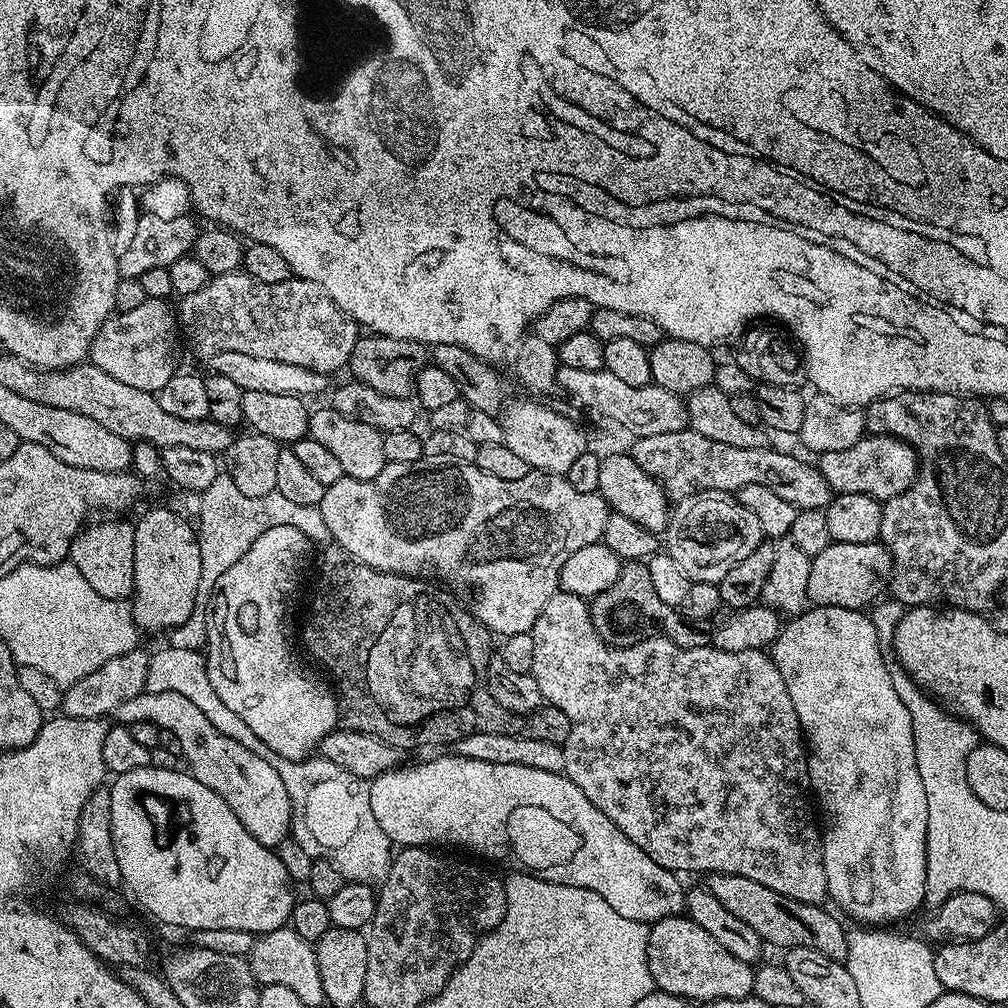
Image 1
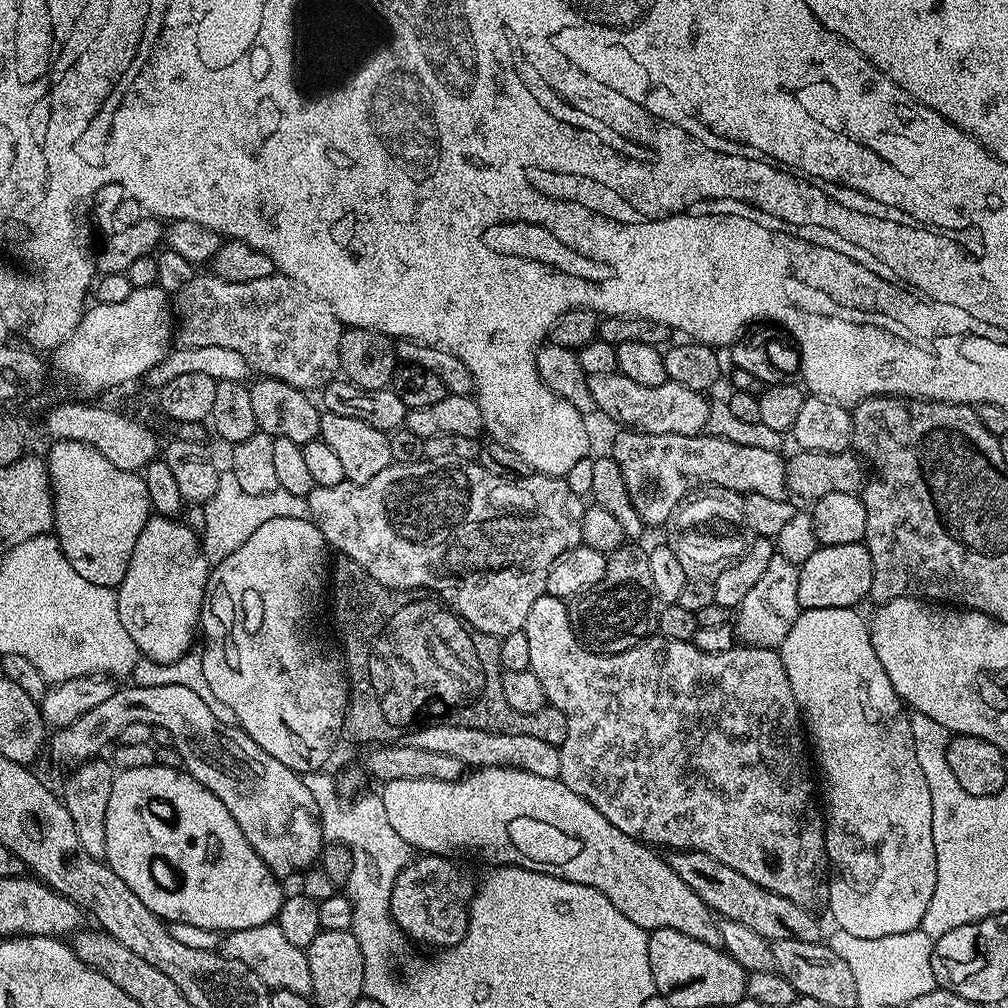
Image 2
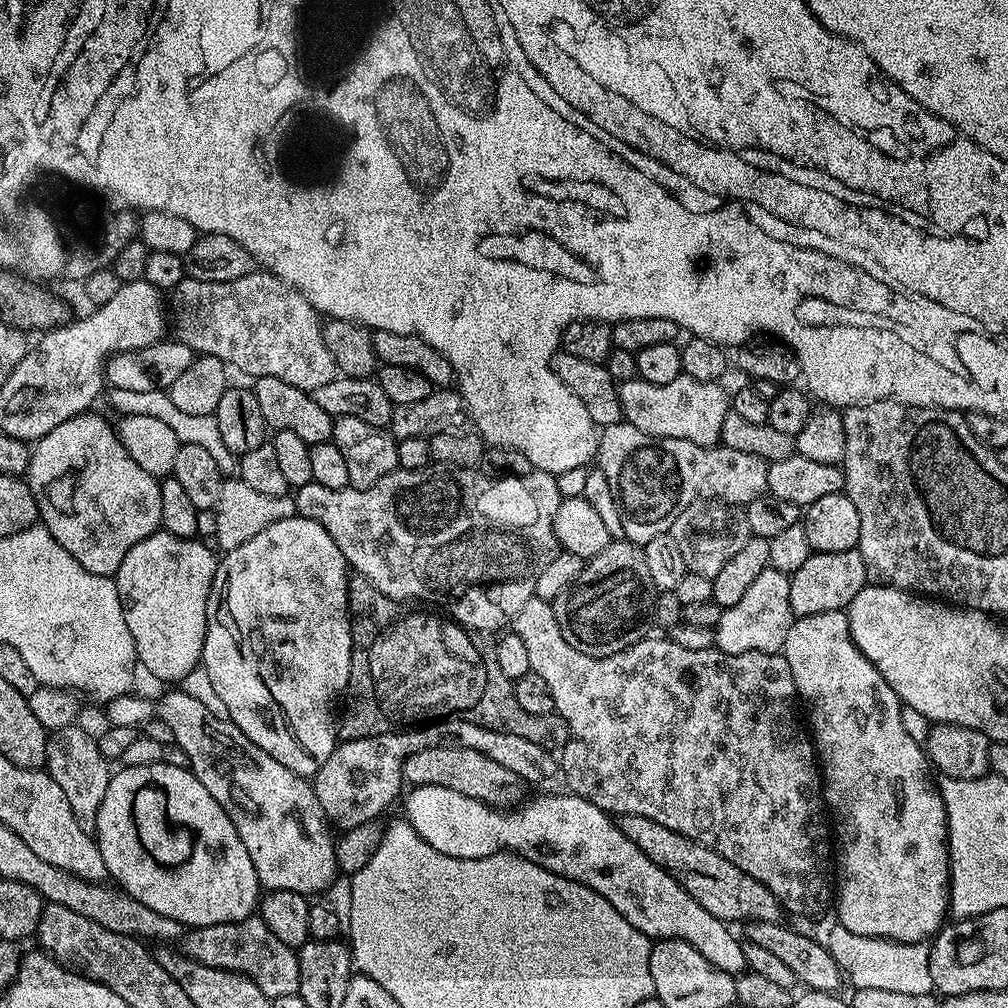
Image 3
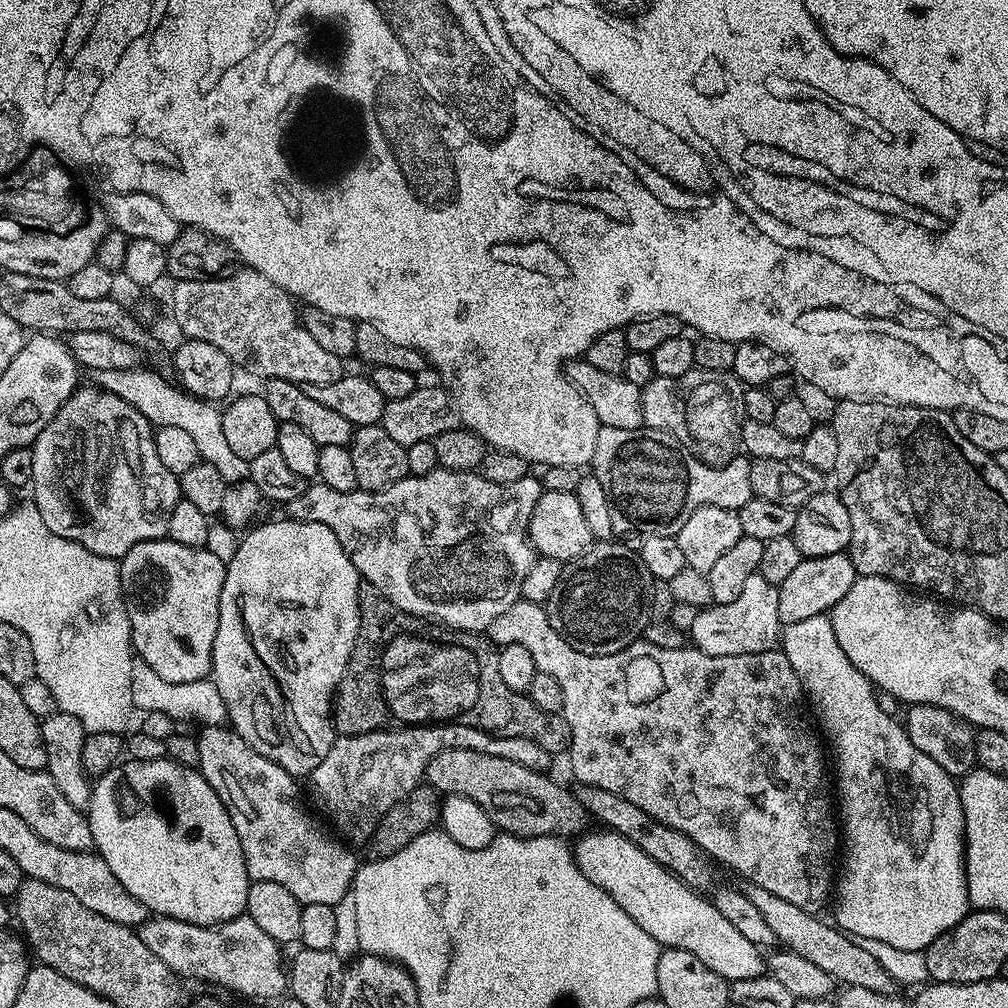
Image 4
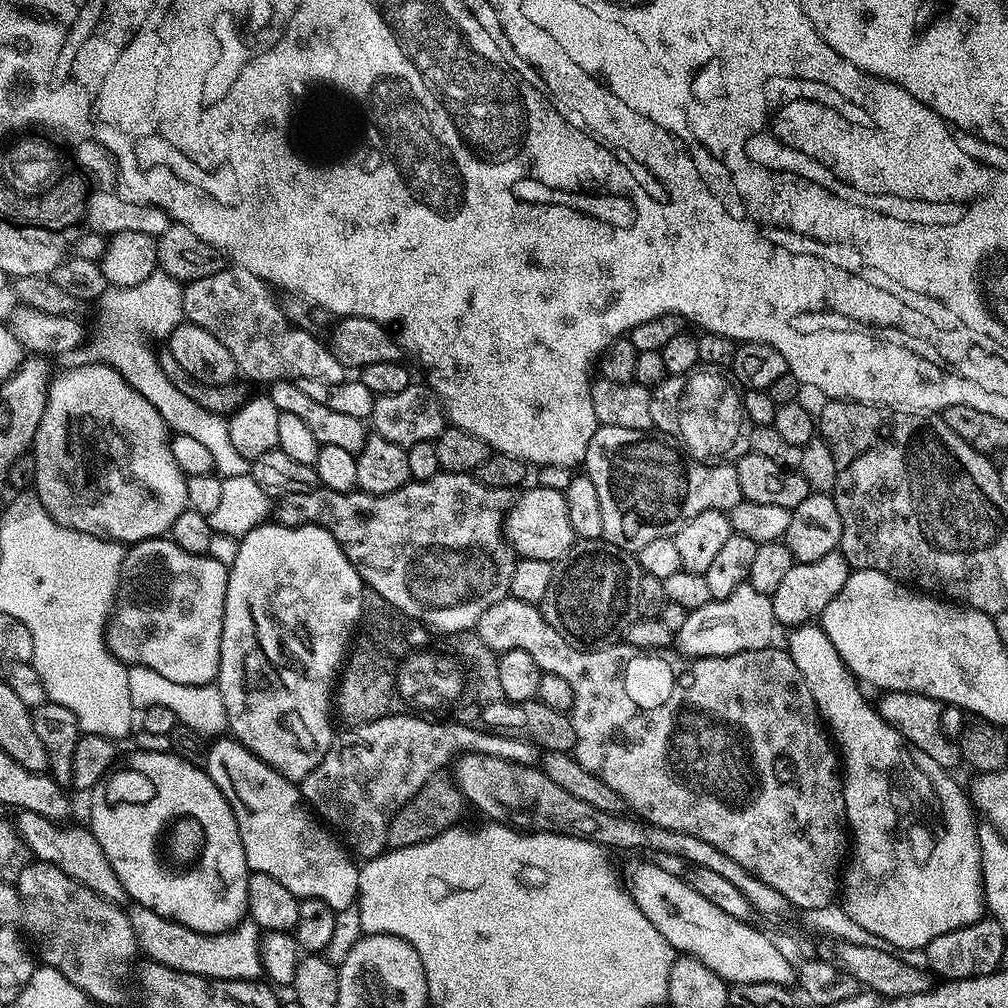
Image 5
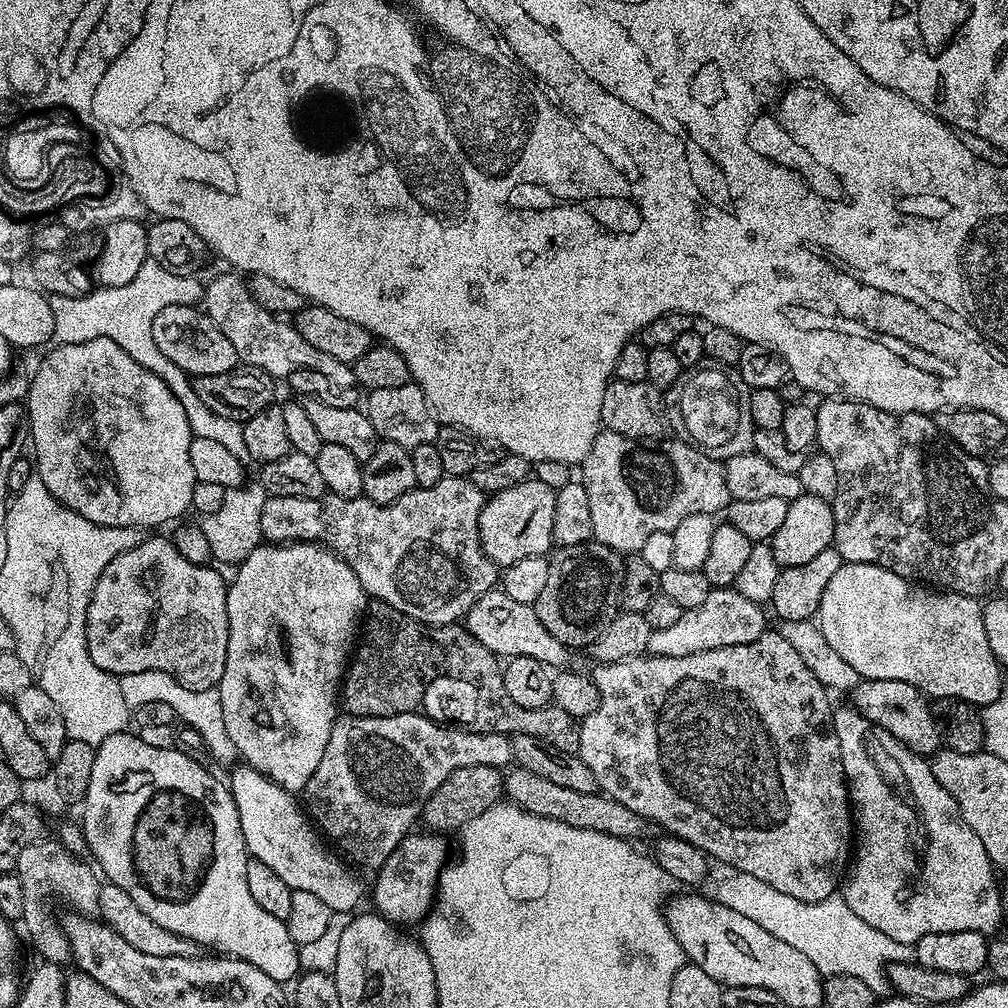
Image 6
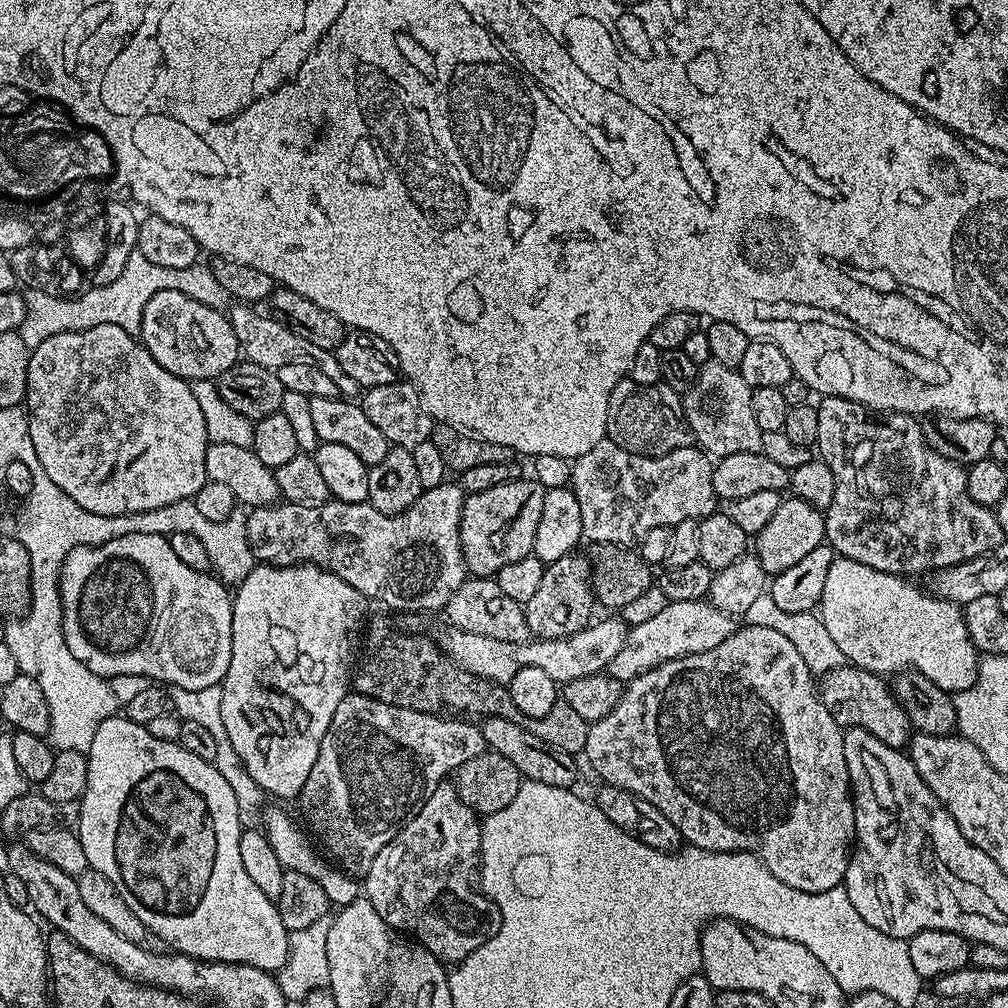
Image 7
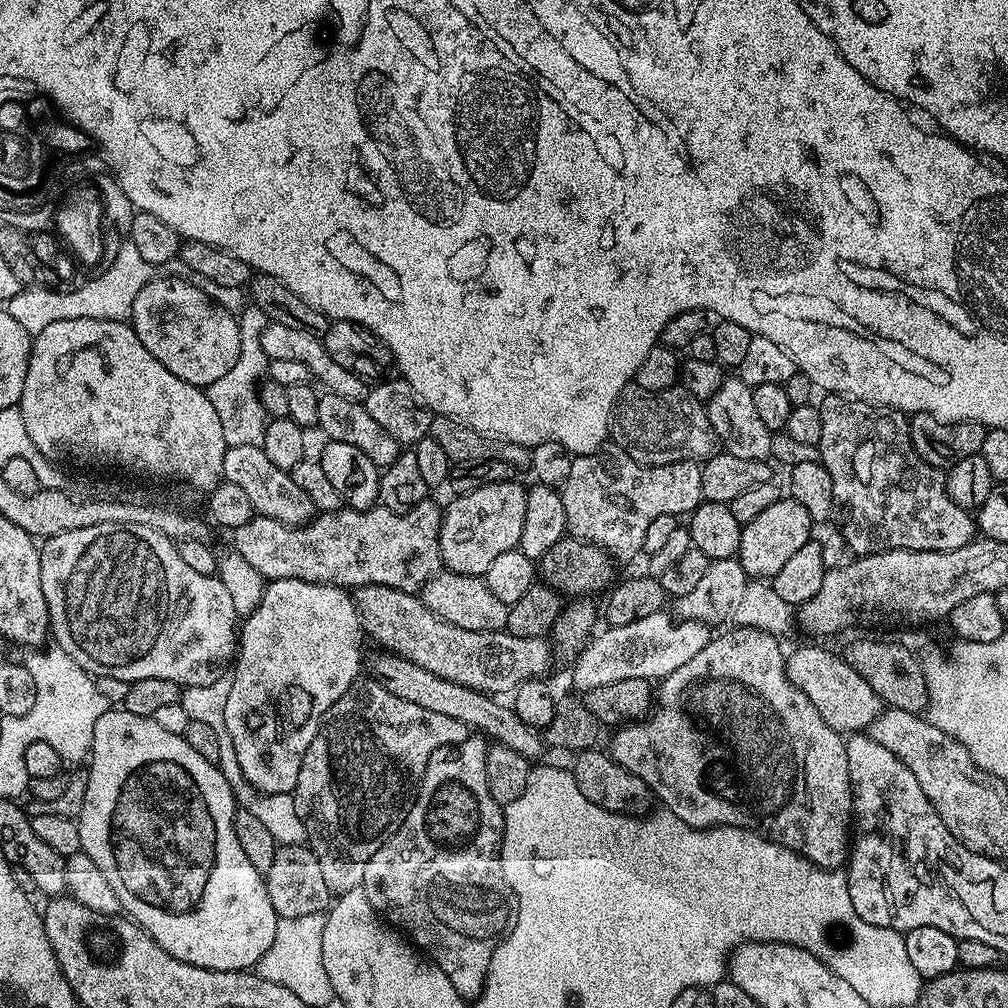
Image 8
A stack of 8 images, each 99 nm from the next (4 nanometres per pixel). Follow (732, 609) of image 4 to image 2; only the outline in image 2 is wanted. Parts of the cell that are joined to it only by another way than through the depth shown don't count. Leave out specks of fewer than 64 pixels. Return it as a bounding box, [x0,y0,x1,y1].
[734,554,802,649]

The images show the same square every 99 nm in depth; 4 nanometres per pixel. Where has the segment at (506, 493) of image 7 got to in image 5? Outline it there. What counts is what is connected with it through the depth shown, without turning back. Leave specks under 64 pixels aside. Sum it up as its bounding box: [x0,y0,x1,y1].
[503,486,578,562]

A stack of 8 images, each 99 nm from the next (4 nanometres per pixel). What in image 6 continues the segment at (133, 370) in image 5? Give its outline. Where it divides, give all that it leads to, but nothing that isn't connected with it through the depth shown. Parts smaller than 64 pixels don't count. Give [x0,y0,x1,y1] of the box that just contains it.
[50,260,250,461]

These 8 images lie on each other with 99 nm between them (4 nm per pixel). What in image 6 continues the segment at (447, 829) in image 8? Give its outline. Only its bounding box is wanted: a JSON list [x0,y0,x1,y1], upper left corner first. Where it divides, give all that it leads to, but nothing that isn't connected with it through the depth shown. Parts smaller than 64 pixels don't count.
[370,830,449,926]

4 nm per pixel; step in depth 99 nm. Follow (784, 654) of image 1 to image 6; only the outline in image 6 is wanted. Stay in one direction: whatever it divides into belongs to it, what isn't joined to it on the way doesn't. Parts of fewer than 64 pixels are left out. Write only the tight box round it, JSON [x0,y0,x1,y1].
[832,706,1006,941]

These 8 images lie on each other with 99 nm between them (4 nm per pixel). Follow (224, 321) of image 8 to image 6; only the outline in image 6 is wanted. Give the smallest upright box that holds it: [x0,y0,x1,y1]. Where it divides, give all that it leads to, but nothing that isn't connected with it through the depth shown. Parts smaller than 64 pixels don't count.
[154,304,238,377]

